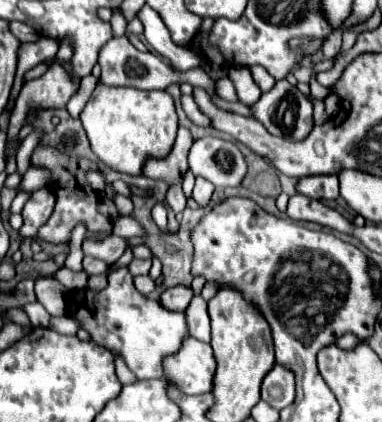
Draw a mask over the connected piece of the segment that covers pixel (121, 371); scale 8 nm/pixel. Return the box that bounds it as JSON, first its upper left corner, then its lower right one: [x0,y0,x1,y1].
[114,354,130,384]

